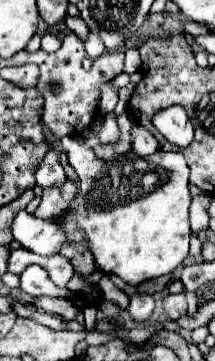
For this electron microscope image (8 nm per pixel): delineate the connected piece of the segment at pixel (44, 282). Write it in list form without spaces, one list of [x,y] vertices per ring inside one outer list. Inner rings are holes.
[[[29,266],[25,268],[25,272],[19,276],[21,278],[21,284],[19,288],[31,296],[51,296],[51,297],[63,297],[74,298],[75,294],[69,290],[61,292],[47,276],[47,272],[41,268],[41,266]]]

